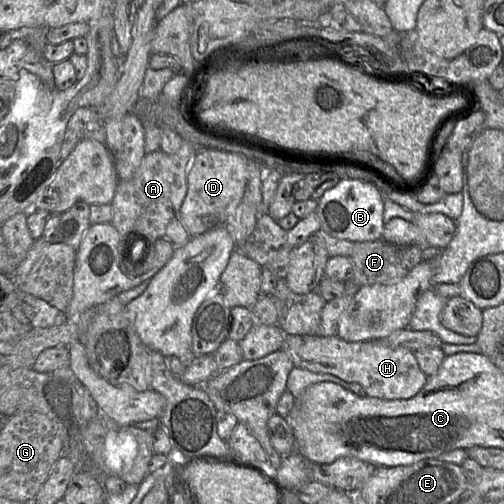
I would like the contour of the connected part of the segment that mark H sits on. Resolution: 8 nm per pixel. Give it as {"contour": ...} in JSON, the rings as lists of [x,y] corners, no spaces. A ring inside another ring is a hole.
{"contour":[[[286,335],[281,350],[290,356],[295,368],[298,367],[298,353],[305,353],[306,357],[312,356],[312,361],[320,361],[324,367],[321,373],[334,375],[348,383],[357,383],[364,388],[367,396],[382,400],[410,399],[421,391],[428,378],[419,367],[414,351],[390,346],[383,339],[350,343],[337,336]]]}

